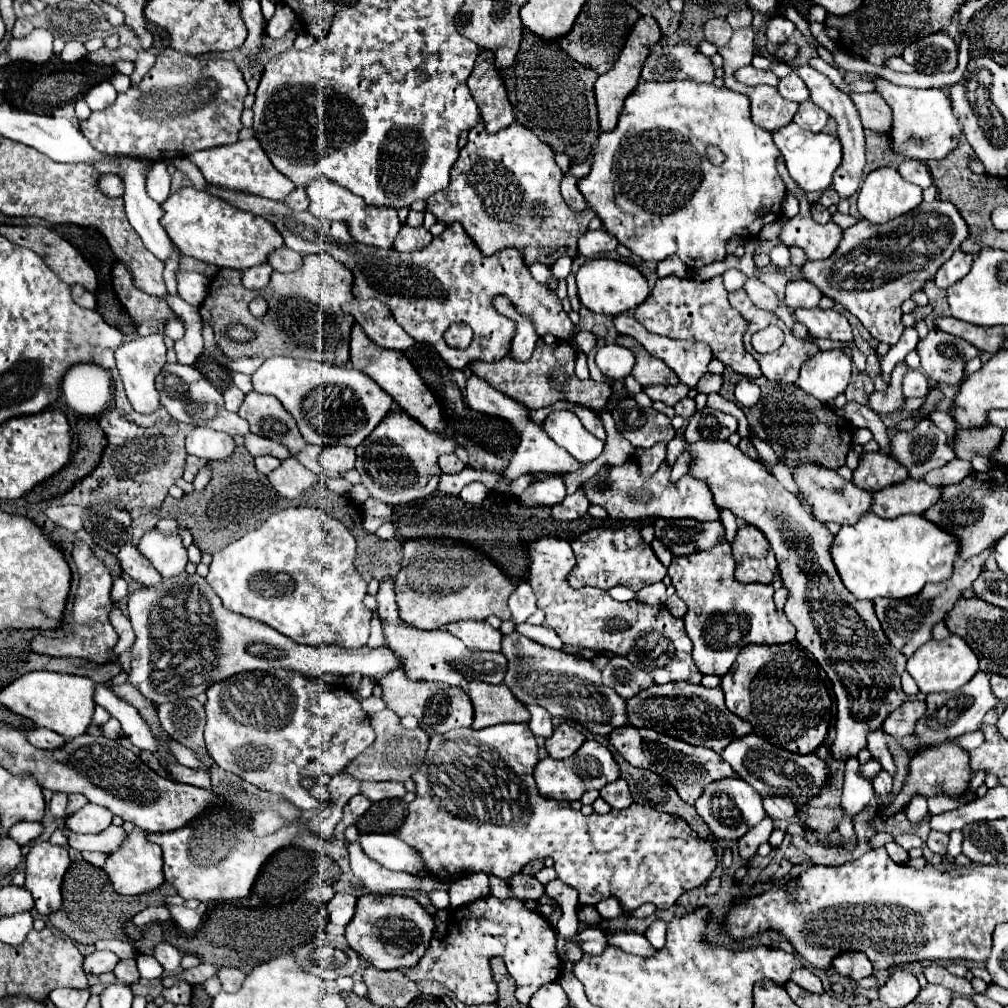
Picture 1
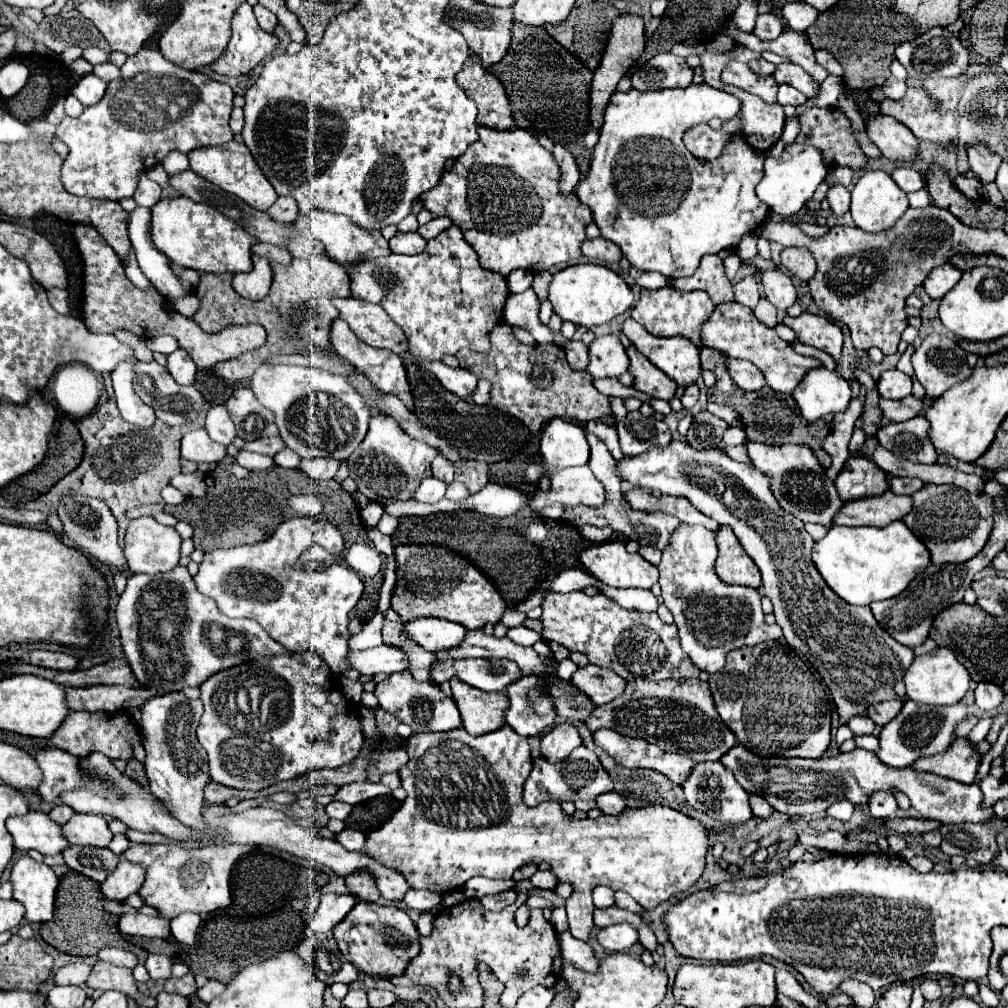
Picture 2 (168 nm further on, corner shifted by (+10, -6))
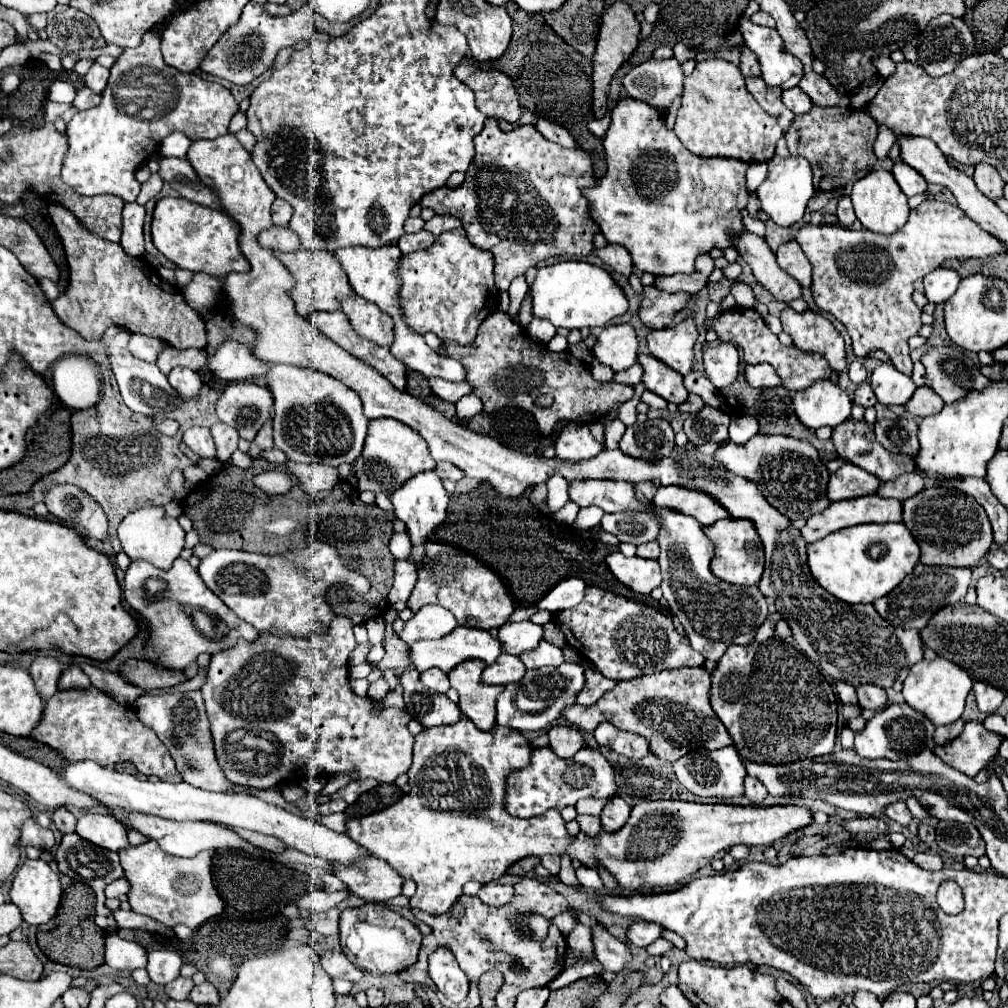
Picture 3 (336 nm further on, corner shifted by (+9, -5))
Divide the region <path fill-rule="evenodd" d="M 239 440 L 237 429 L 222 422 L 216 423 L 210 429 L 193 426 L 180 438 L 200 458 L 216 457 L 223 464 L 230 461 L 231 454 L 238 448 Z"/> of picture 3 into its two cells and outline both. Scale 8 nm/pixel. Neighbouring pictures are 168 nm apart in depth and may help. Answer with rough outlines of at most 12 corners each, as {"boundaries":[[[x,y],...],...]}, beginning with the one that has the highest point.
{"boundaries":[[[218,422],[210,428],[216,458],[223,464],[238,448],[237,429]],[[193,426],[180,441],[200,458],[216,457],[208,427]]]}

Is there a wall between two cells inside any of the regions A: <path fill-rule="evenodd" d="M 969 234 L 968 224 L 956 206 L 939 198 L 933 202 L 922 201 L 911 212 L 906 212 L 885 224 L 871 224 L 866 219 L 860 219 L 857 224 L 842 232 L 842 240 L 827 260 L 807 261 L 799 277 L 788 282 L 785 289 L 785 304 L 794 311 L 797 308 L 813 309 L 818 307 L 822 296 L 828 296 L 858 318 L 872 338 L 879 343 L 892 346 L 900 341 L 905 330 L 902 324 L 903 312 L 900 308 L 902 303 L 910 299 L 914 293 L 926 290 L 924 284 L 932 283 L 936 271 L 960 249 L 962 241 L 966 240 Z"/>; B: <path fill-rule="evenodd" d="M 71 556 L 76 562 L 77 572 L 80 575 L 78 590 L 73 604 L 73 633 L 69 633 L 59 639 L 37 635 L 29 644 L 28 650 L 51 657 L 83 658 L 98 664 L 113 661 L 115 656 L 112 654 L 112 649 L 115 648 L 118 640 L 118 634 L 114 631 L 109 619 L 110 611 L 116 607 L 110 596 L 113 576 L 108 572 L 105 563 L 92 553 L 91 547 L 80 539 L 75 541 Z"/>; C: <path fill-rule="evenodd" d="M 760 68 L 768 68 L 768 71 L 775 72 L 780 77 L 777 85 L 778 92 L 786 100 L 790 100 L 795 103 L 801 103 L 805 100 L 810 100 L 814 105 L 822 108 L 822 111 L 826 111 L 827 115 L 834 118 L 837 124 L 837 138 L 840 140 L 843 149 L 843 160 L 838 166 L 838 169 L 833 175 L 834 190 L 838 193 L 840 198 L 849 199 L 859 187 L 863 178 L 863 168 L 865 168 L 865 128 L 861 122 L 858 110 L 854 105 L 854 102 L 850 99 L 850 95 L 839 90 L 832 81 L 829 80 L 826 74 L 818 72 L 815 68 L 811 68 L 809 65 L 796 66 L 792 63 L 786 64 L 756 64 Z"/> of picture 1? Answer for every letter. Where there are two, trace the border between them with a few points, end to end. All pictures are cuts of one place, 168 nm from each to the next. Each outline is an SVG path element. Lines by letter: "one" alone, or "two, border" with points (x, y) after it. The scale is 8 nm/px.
A: two, border (798, 277), (809, 280), (823, 295)
B: one
C: two, border (780, 78), (793, 72), (807, 88), (809, 99)

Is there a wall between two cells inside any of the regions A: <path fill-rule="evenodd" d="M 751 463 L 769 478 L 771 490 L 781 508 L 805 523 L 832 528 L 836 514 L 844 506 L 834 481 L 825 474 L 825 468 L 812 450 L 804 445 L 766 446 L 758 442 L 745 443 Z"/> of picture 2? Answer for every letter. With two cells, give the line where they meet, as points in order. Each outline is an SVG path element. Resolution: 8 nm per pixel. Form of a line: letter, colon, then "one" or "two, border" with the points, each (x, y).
A: one

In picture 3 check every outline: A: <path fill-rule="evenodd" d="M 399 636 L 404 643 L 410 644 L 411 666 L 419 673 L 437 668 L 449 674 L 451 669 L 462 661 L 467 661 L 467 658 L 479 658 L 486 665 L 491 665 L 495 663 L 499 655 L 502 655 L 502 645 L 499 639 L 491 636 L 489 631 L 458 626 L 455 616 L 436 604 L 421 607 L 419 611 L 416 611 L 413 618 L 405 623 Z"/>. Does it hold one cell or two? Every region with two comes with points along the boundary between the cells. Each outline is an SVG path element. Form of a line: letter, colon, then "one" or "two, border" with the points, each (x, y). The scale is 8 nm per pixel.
A: two, border (458, 626), (455, 626), (447, 634), (438, 638), (419, 639), (410, 644)

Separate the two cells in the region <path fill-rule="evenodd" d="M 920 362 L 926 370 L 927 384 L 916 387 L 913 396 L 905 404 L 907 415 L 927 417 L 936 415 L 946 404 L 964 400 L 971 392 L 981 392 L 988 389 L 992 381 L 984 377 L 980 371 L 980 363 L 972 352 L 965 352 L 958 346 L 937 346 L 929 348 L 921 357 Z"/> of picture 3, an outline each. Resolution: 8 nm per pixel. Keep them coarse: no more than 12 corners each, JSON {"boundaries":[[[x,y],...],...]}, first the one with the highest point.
{"boundaries":[[[929,348],[920,362],[946,404],[988,389],[972,352]],[[916,387],[907,415],[936,415],[946,403],[929,387]]]}

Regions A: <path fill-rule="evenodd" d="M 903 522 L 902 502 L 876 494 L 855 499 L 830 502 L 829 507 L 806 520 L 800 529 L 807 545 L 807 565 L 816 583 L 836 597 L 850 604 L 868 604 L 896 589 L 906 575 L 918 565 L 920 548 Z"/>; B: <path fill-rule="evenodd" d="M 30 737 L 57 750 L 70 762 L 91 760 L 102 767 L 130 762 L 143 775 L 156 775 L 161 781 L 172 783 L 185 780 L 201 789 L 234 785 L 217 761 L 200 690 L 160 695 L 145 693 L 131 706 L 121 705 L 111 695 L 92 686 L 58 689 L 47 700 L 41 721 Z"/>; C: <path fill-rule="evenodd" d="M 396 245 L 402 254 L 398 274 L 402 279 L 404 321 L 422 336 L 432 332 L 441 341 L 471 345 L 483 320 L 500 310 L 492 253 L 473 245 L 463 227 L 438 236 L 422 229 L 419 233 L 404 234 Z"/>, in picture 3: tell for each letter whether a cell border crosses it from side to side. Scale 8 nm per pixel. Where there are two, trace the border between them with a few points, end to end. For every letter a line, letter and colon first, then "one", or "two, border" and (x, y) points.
A: two, border (901, 522), (868, 522), (844, 526), (808, 544)
B: two, border (133, 705), (137, 717), (152, 730), (168, 750), (182, 779)
C: two, border (436, 236), (426, 248), (402, 255)

